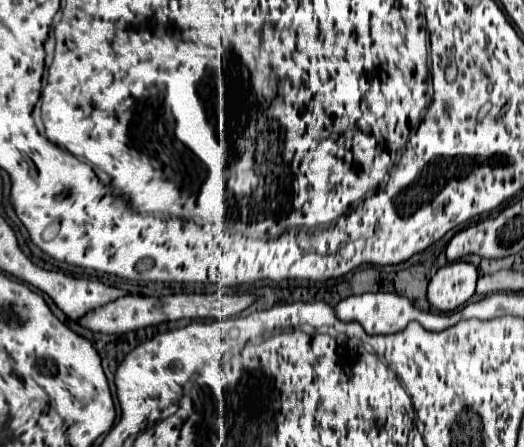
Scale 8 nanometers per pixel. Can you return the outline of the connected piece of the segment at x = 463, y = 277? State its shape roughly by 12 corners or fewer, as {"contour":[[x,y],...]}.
{"contour":[[450,263],[430,279],[428,303],[454,311],[476,289],[470,263]]}

